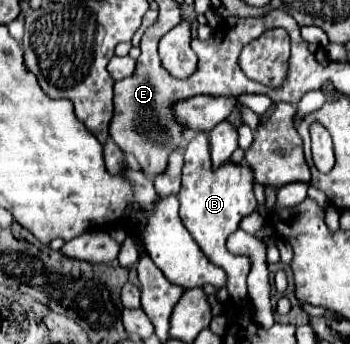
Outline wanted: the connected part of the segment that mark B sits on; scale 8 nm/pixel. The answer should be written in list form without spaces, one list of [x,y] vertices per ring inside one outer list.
[[[198,133],[184,151],[184,167],[182,167],[182,189],[180,189],[180,219],[192,239],[200,245],[204,255],[218,267],[222,267],[228,275],[228,291],[238,307],[246,307],[246,277],[252,269],[248,257],[230,255],[226,251],[226,239],[234,233],[244,215],[256,209],[254,199],[254,175],[248,165],[236,165],[232,161],[222,163],[220,167],[212,167],[208,133]]]

